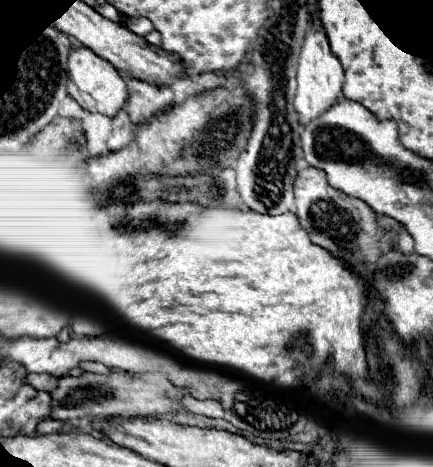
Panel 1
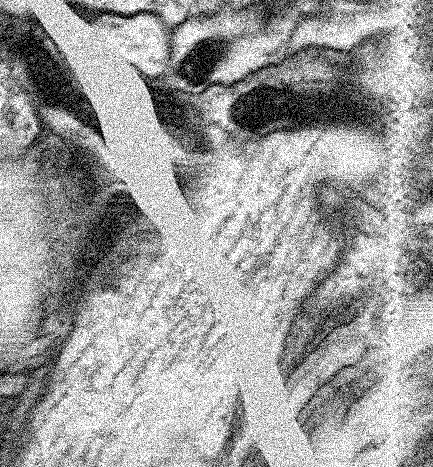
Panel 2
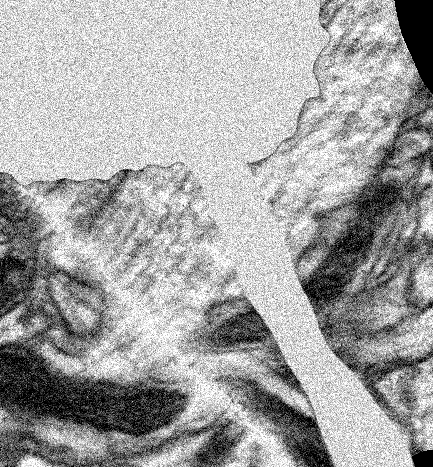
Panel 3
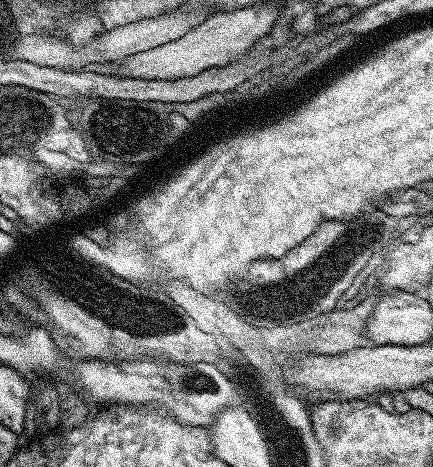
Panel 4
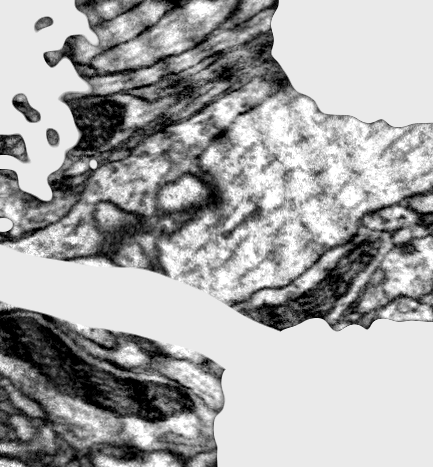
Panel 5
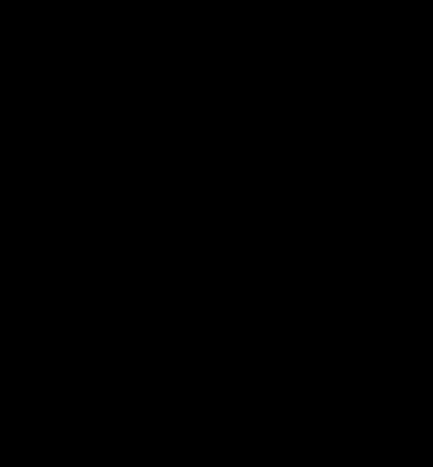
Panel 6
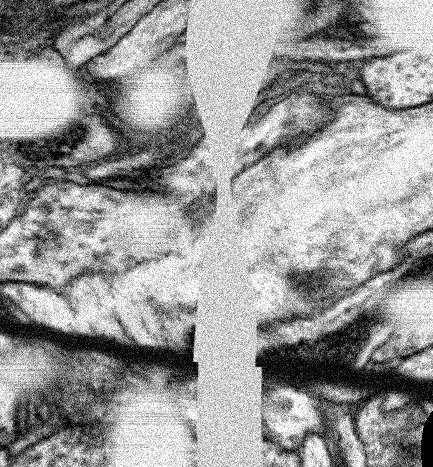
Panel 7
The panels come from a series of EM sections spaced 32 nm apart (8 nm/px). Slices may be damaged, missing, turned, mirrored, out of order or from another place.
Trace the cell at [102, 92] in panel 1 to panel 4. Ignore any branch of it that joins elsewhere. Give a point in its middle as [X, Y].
[403, 317]

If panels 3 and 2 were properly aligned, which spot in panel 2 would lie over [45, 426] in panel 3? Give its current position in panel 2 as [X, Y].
[332, 80]

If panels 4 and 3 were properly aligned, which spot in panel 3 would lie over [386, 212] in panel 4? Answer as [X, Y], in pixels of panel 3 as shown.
[392, 164]

